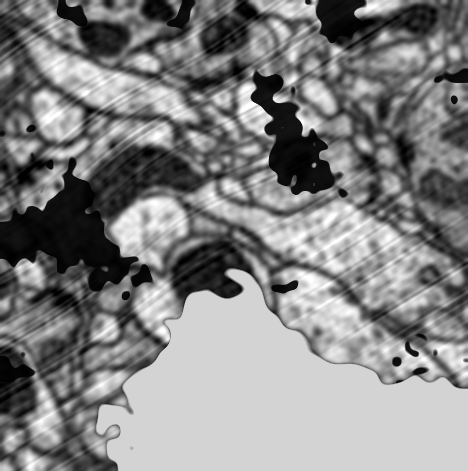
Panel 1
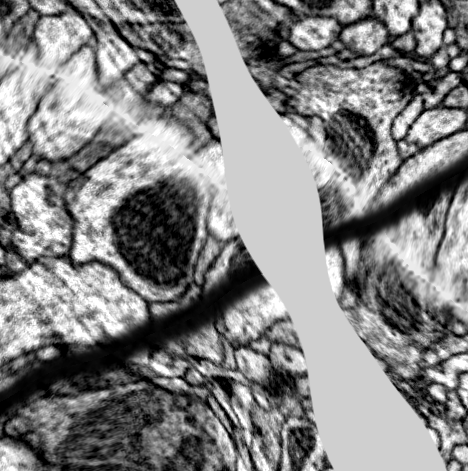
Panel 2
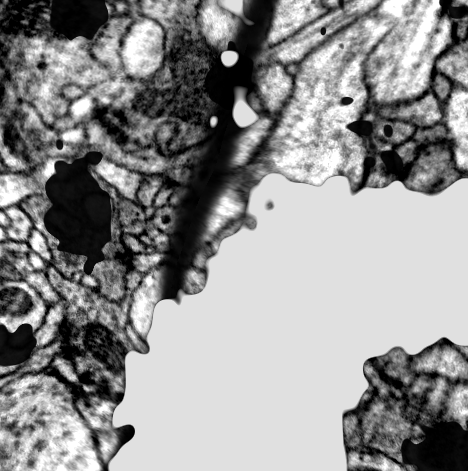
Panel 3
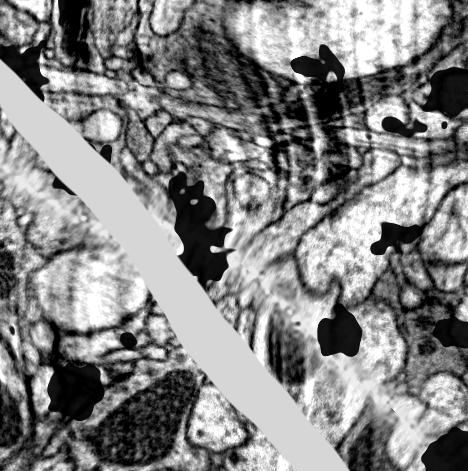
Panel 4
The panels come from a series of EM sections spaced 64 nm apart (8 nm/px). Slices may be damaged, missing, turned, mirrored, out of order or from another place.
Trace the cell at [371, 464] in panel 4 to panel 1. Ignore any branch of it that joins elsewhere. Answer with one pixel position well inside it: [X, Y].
[136, 347]

